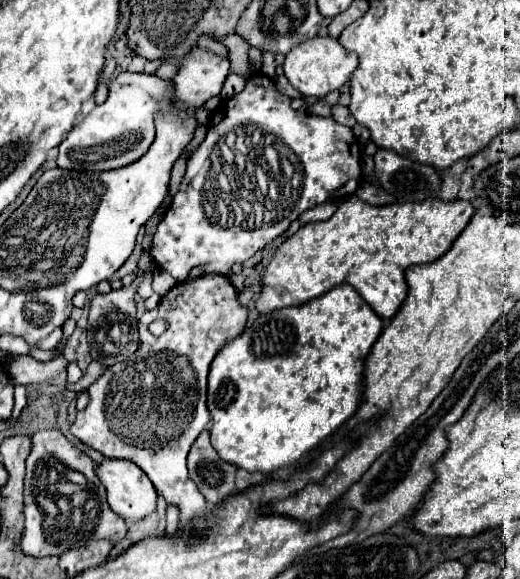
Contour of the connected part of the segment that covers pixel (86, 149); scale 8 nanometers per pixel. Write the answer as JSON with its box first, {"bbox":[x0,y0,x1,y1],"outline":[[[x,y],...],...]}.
{"bbox":[57,74,173,170],"outline":[[[119,74],[109,84],[107,100],[95,106],[59,144],[57,166],[67,170],[115,170],[141,158],[155,138],[155,110],[165,110],[171,104],[173,86],[169,84],[155,74]]]}

